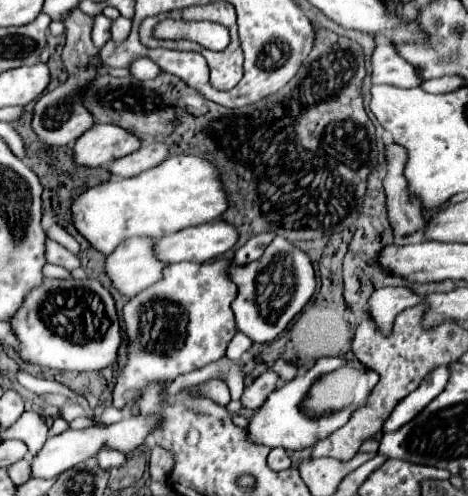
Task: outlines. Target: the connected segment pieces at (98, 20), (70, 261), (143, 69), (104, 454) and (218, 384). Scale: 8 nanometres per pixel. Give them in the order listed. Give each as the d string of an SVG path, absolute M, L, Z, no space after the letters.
M103 14L95 16L95 26L93 26L93 44L95 44L95 48L103 48L109 38L111 38L111 20Z
M47 240L45 258L47 258L47 262L59 264L59 266L63 266L63 268L67 268L67 270L73 270L73 268L79 266L79 258L77 258L73 252L69 252L67 248L63 248L61 244L53 242L53 240Z
M135 58L135 62L131 62L131 66L127 66L131 76L137 80L149 80L155 78L161 70L155 62L151 62L149 58Z
M107 446L103 450L99 450L99 466L101 468L113 468L113 466L121 466L125 462L125 456L117 450L107 450Z
M207 380L203 384L197 384L197 386L189 386L185 388L187 394L191 396L203 396L203 398L209 398L221 406L225 406L229 402L229 388L223 380Z

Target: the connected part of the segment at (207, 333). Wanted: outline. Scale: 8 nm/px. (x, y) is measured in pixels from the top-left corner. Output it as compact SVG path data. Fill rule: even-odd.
M231 258L215 262L179 262L163 268L163 278L133 296L121 312L127 334L127 362L117 372L113 406L129 410L151 382L171 382L175 376L199 370L225 356L237 326L231 310L237 286L231 282Z

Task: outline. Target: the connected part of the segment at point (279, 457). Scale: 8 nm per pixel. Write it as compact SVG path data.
M273 448L271 454L269 454L269 458L267 458L267 462L277 472L291 468L291 460L289 460L289 456L287 456L287 452L283 448Z

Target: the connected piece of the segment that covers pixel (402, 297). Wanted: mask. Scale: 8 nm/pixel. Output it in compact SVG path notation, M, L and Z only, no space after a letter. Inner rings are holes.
M379 288L369 298L367 314L375 322L377 330L387 336L393 330L397 314L423 302L423 296L413 294L409 288Z

